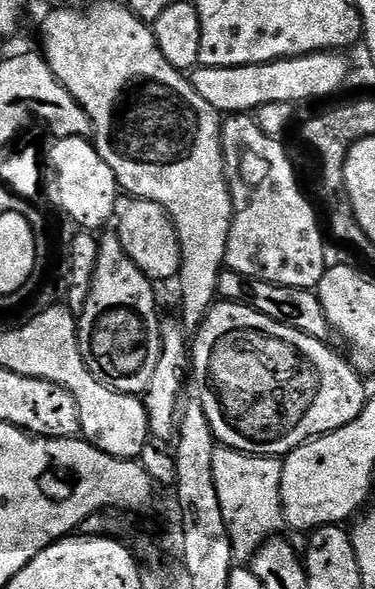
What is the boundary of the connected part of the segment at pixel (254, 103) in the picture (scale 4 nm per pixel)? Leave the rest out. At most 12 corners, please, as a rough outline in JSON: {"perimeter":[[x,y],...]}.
{"perimeter":[[338,51],[189,74],[219,115],[326,97],[346,81]]}

